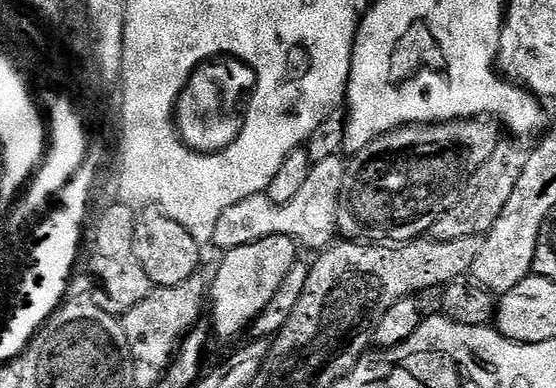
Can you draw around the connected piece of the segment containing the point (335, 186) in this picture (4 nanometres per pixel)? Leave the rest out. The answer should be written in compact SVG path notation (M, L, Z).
M339 156L315 162L309 168L306 182L298 189L297 196L288 202L271 203L267 194L261 193L230 205L228 209L240 209L242 215L240 231L246 237L246 244L252 244L254 240L262 240L268 236L280 235L298 242L302 247L304 245L314 249L313 251L325 250L331 246L338 233L336 230L338 201L345 166L345 162Z

